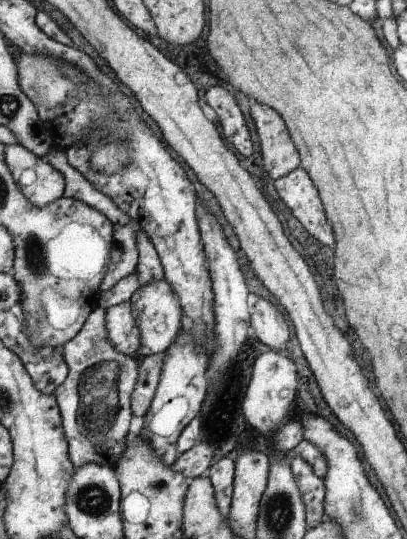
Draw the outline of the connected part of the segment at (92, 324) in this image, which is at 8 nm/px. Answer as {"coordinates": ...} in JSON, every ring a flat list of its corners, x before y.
{"coordinates":[[97,308,92,312,78,335,60,348,67,364,67,376,56,387,54,397,64,419,69,457,76,469,88,463,116,469,132,428,130,397,138,382,142,359,122,355,106,341,105,311]]}

